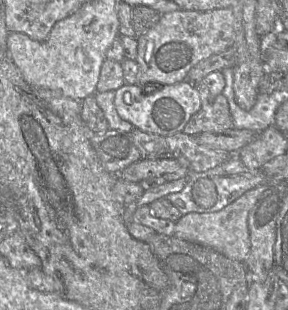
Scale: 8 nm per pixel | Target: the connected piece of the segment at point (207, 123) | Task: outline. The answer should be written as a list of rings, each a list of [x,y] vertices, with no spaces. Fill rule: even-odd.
[[[204,80],[193,83],[201,99],[201,108],[185,125],[183,132],[197,136],[204,132],[223,132],[234,128],[227,98],[210,92]]]

